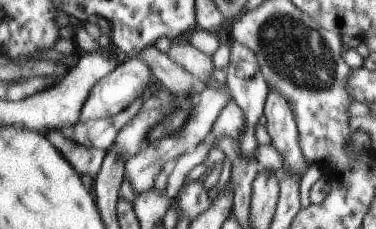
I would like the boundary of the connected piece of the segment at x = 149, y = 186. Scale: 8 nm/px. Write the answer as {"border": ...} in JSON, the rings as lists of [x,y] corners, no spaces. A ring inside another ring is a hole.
{"border":[[[223,81],[221,88],[206,87],[200,94],[200,100],[192,107],[192,112],[188,121],[185,122],[184,129],[175,135],[159,139],[155,143],[149,144],[148,148],[137,156],[132,157],[126,164],[126,177],[130,181],[136,194],[144,194],[153,189],[153,180],[161,172],[170,170],[183,155],[190,154],[193,150],[203,145],[212,136],[213,128],[217,123],[221,112],[233,101],[232,93],[227,84]]]}

